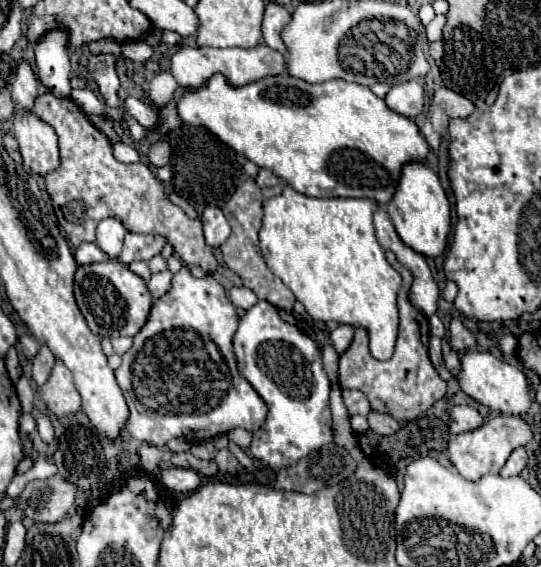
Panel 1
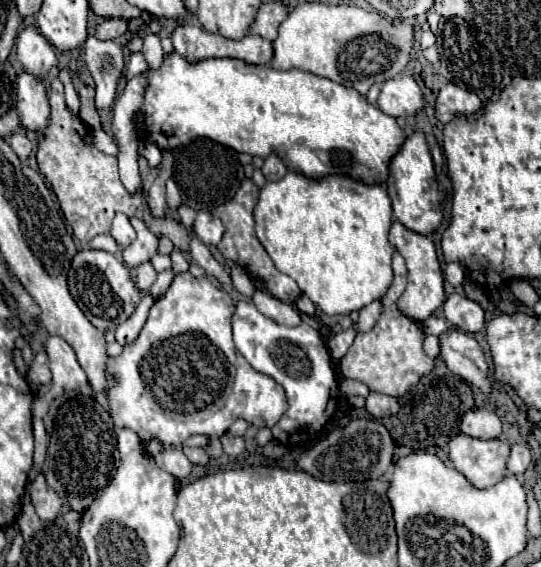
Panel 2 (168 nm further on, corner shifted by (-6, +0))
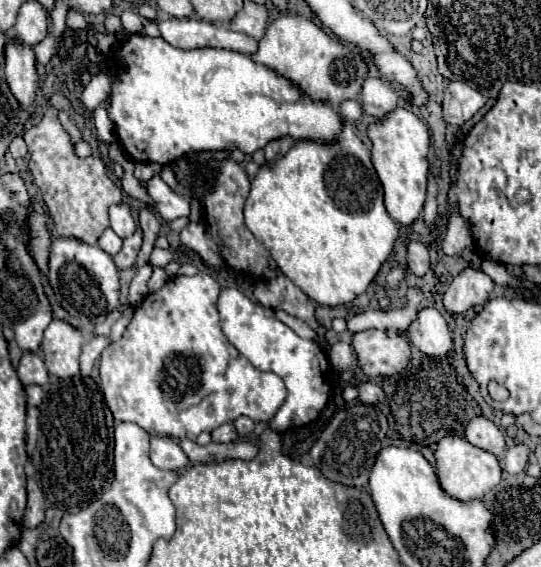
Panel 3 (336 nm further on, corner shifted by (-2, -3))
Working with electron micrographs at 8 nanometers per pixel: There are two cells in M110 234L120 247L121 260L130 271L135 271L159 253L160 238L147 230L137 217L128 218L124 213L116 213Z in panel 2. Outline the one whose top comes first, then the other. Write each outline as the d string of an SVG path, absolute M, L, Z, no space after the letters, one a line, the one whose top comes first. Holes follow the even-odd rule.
M116 213L111 224L110 234L121 251L125 249L125 246L131 245L136 238L136 232L130 223L130 218L124 213Z
M137 217L130 218L130 223L135 229L136 238L129 246L121 251L121 260L126 263L130 271L135 271L136 267L148 262L159 252L160 238L147 230L146 225Z

